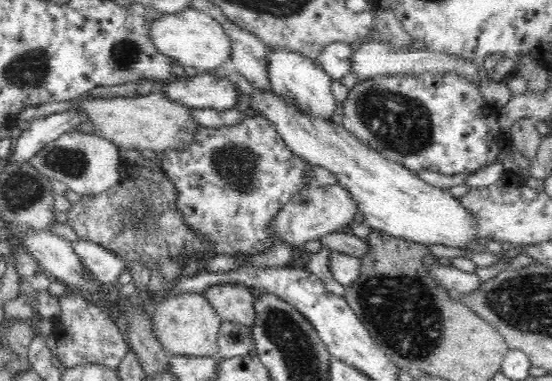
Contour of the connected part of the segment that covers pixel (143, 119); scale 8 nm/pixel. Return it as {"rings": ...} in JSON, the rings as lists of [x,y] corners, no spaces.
{"rings":[[[155,92],[135,98],[88,97],[78,105],[77,111],[83,113],[85,119],[96,126],[98,135],[119,148],[152,149],[158,154],[190,145],[194,141],[197,127],[200,126],[191,114],[190,107],[170,101],[162,93]]]}

